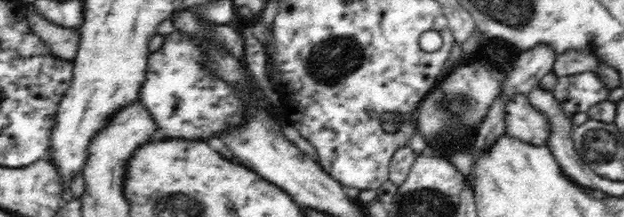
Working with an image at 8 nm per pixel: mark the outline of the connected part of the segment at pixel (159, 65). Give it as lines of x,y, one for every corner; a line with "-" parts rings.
175,30
164,36
163,46
148,58
145,82
141,86
141,103
169,138
209,138
226,128
238,125
250,111
230,82
221,80
208,66
205,52
184,32

